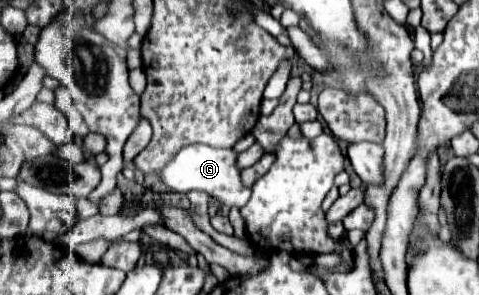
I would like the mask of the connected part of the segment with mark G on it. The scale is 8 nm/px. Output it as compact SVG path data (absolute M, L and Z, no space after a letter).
M191 144L185 146L163 170L161 180L171 192L189 192L189 190L203 190L213 198L219 198L223 206L237 206L243 208L251 196L251 190L241 184L241 170L237 166L237 152L235 150L221 150L211 148L207 144Z

